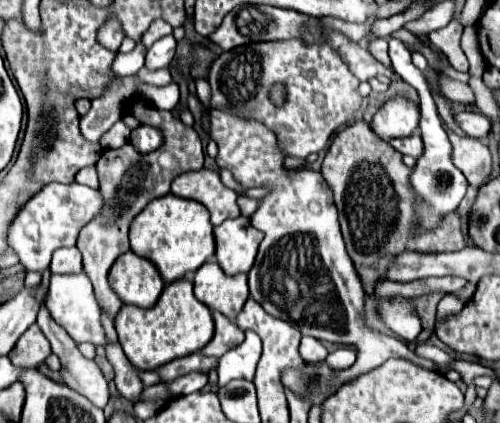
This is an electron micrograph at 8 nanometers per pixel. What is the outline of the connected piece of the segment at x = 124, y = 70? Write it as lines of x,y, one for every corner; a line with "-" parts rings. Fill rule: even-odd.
137,43
135,51
131,51
129,55
117,53
117,59
113,61
113,71
121,77
137,75
139,69
143,67
143,61
145,61
145,47
141,43

